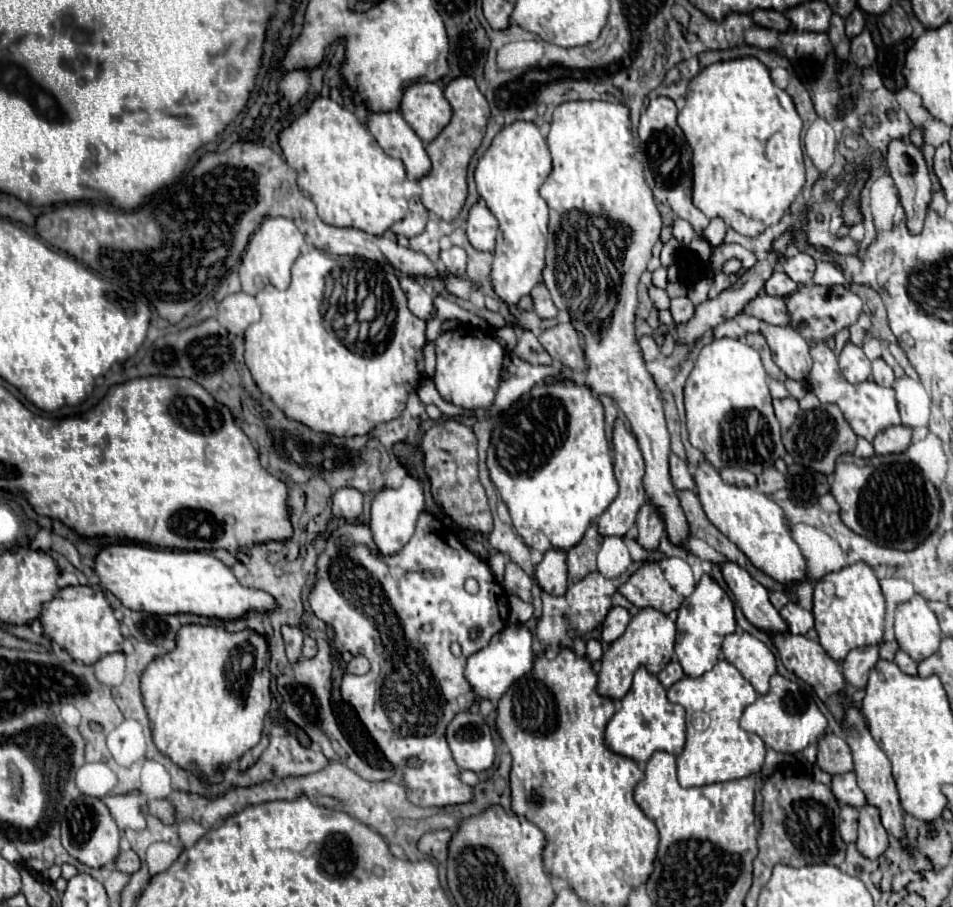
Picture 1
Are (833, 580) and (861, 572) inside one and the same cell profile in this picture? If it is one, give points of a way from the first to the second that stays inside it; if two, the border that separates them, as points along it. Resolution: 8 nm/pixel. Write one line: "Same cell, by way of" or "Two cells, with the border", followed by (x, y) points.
Same cell, by way of (847, 574)

